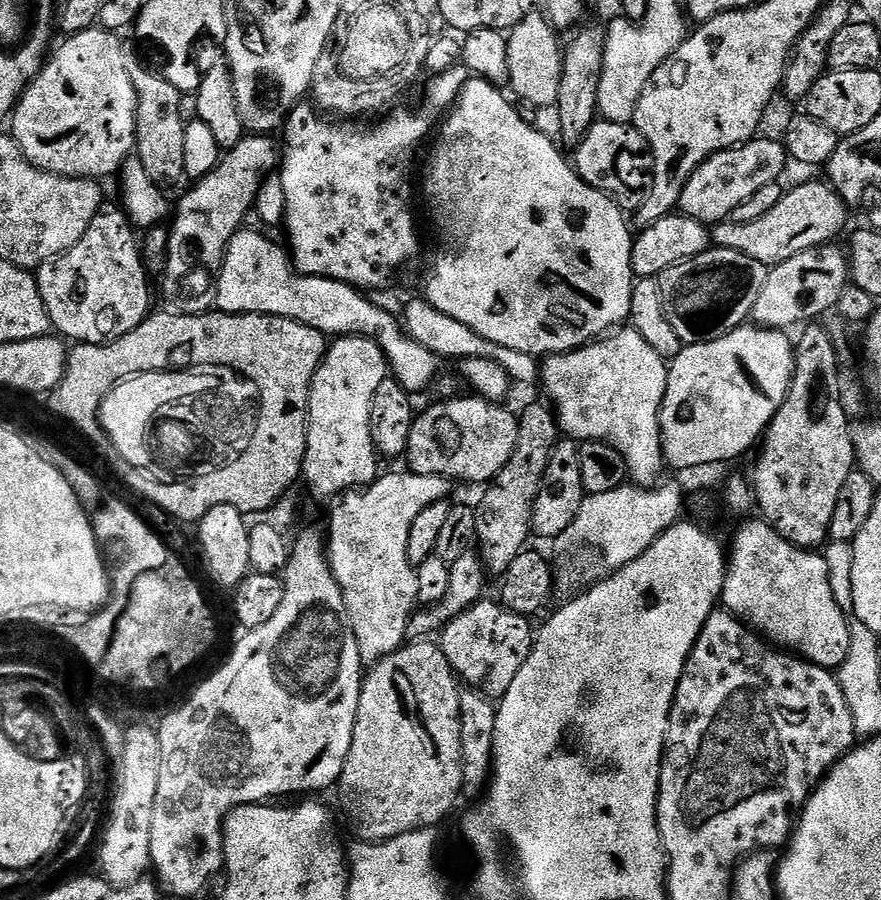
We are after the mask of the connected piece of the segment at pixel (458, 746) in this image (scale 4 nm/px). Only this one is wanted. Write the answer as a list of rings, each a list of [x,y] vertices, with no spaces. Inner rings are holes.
[[[420,638],[415,642],[405,643],[394,654],[390,654],[385,660],[371,665],[367,669],[364,685],[360,687],[358,698],[358,718],[354,722],[354,742],[350,742],[350,754],[346,758],[346,766],[340,775],[338,791],[352,824],[361,841],[379,842],[381,840],[393,840],[404,834],[416,832],[420,828],[436,828],[439,820],[444,820],[452,812],[456,799],[464,792],[464,775],[462,774],[462,730],[460,729],[460,693],[461,685],[458,677],[453,672],[450,662],[446,662],[446,654],[442,654],[439,643],[428,638]]]

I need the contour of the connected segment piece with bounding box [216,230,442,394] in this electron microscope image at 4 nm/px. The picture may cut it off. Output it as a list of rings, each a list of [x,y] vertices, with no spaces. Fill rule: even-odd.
[[[247,230],[236,233],[236,237],[228,243],[228,254],[224,257],[224,269],[220,271],[218,298],[216,299],[216,308],[219,311],[231,312],[233,316],[258,314],[259,316],[290,318],[294,321],[300,321],[303,325],[310,326],[311,329],[316,329],[330,338],[343,338],[352,335],[373,339],[386,354],[393,377],[410,394],[417,394],[416,392],[426,389],[432,382],[435,383],[439,377],[440,364],[442,365],[441,357],[414,341],[404,330],[399,317],[379,309],[361,289],[353,288],[351,284],[341,280],[331,280],[325,276],[302,275],[301,272],[296,271],[291,255],[283,247],[280,249],[277,244],[275,239],[267,240],[263,233]]]

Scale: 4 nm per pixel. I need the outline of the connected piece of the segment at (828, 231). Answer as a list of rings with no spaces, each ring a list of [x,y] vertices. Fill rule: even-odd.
[[[812,180],[797,188],[789,187],[778,206],[754,222],[715,225],[711,229],[713,245],[726,250],[738,250],[738,254],[746,254],[746,258],[754,258],[754,262],[775,266],[786,262],[786,258],[794,258],[794,254],[802,254],[802,250],[833,243],[837,239],[835,236],[848,224],[850,208],[831,183],[823,183]]]

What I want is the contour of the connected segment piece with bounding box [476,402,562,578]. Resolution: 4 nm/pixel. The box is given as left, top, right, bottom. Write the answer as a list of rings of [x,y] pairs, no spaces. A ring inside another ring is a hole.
[[[543,403],[532,404],[524,413],[519,413],[518,446],[510,462],[483,489],[484,497],[478,503],[476,542],[480,559],[493,577],[500,578],[507,574],[510,562],[514,562],[514,558],[518,558],[518,554],[529,547],[528,536],[533,535],[532,515],[536,499],[550,463],[552,447],[562,438],[553,405]]]

